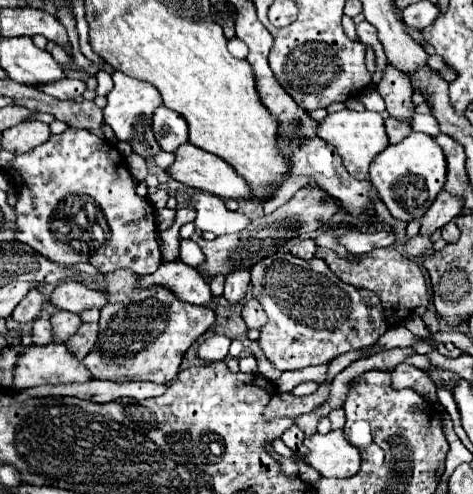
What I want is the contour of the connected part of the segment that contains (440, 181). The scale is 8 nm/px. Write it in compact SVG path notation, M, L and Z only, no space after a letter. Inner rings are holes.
M411 133L401 143L385 147L381 155L373 159L369 181L377 189L381 201L391 211L393 219L401 223L409 223L421 217L431 207L437 193L445 185L445 175L447 175L445 155L441 147L435 143L435 139L425 133Z

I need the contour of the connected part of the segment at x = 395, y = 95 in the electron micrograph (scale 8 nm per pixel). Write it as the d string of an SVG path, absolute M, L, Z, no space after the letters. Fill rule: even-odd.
M387 65L387 71L383 75L383 81L377 85L377 91L385 99L385 105L391 117L405 123L413 121L413 115L415 115L415 105L411 101L413 87L405 73Z

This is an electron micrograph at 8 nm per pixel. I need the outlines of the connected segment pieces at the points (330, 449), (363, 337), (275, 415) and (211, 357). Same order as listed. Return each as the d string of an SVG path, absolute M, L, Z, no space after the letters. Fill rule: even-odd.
M329 431L327 435L311 435L303 439L309 453L301 455L309 467L321 477L353 477L359 471L359 451L345 439L343 431Z
M277 253L251 269L253 297L263 305L269 323L261 329L259 347L279 371L297 371L373 345L387 329L379 297L373 291L341 281L321 259L297 259Z
M279 393L271 397L263 415L267 421L279 419L279 417L299 417L319 407L319 405L311 405L309 401L311 401L309 397L293 397L291 393Z
M213 335L211 339L203 341L197 349L197 357L205 363L213 363L213 361L223 361L227 357L231 339L225 335Z

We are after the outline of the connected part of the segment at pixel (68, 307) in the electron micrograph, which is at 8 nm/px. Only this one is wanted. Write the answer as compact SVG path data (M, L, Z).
M65 281L55 287L51 293L51 305L63 311L71 313L81 313L85 309L99 309L107 303L107 295L93 291L77 281Z

